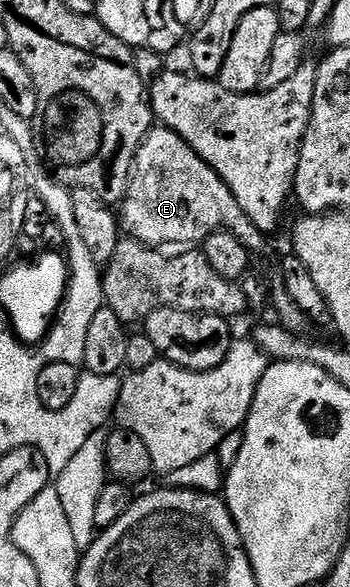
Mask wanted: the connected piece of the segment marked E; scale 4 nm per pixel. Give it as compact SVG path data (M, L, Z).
M154 126L145 134L144 139L140 142L140 148L136 152L132 175L128 181L128 195L124 197L118 208L118 223L125 233L133 240L141 240L142 243L149 246L164 246L160 244L184 244L180 246L200 246L203 245L204 239L212 232L232 232L248 247L249 253L256 254L264 248L265 233L258 230L258 226L254 226L254 222L250 222L250 218L242 210L242 206L238 206L238 198L234 198L234 194L230 190L230 186L226 186L226 182L222 182L222 178L213 170L211 166L202 159L185 140L180 137L174 130L163 126Z

